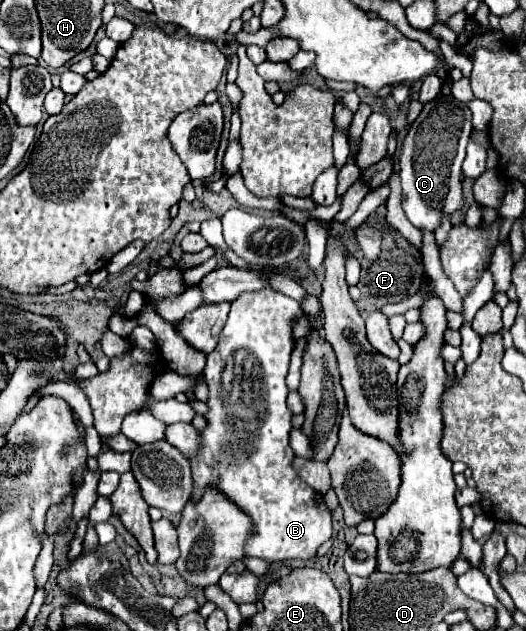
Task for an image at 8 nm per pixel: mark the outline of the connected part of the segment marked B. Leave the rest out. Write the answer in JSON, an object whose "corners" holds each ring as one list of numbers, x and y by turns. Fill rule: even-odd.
{"corners":[[271,288,259,292,243,292,239,300,231,302,231,312,227,324,221,332,217,348,207,356,205,382,209,386,209,412,207,430,203,432,203,448,195,460,191,460,193,470,193,498,199,498,207,484,217,484,221,492,243,508,255,522,255,536,245,544,245,556,263,558,267,562,287,560,287,558,313,558,321,544,331,538,331,516,317,510,315,492,311,486,299,480,297,472,291,468,291,458,295,456,289,446,291,430,291,410,285,404,287,398,287,368,289,356,293,352,293,328,305,316,299,302,283,296]]}

